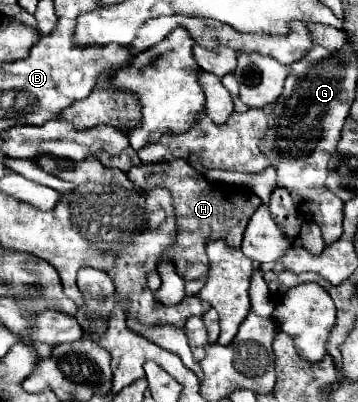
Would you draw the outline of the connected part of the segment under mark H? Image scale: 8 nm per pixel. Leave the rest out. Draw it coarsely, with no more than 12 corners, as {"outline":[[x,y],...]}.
{"outline":[[181,158],[133,166],[167,186],[179,226],[173,264],[207,280],[205,238],[240,247],[261,200],[213,186]]}

